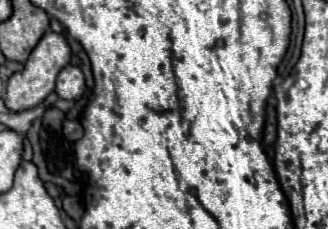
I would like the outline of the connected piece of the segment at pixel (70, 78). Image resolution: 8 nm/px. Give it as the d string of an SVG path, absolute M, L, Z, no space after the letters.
M76 66L62 68L62 72L58 74L58 80L56 80L56 92L60 98L76 100L84 94L84 88L86 88L86 80L84 80L84 74L80 68L76 68Z

